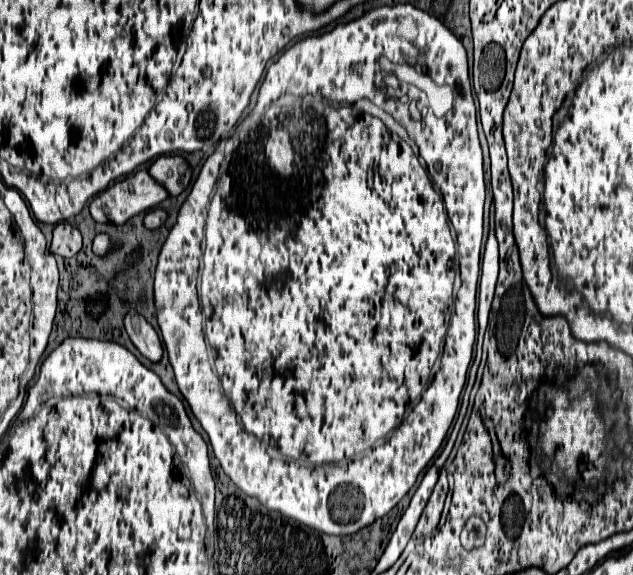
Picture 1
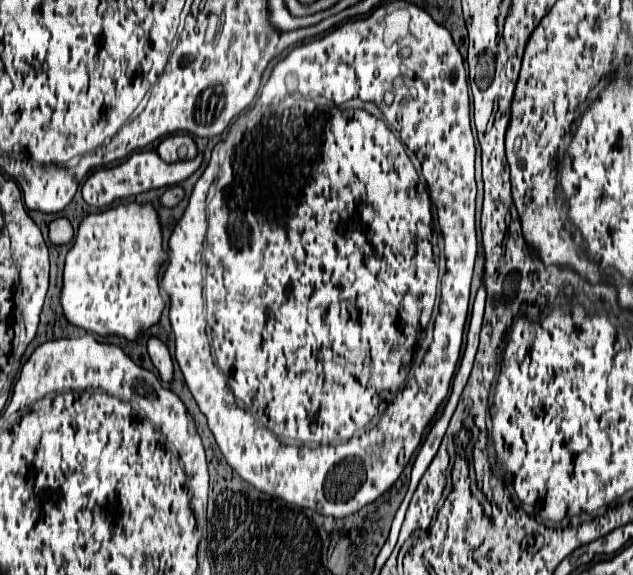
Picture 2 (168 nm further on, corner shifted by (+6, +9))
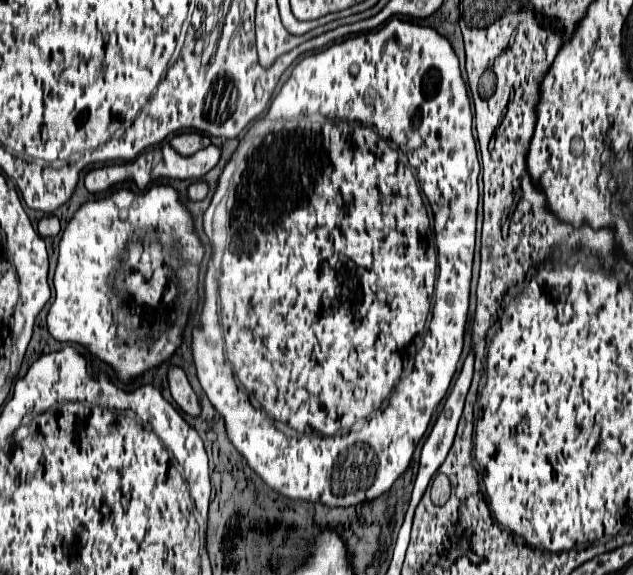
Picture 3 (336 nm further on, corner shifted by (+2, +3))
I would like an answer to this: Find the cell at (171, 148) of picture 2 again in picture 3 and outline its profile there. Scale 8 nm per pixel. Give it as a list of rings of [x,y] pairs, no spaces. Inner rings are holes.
[[[180,133],[180,135],[174,135],[172,137],[172,147],[180,153],[180,155],[192,155],[196,153],[198,149],[204,147],[202,143],[202,135],[200,133]]]

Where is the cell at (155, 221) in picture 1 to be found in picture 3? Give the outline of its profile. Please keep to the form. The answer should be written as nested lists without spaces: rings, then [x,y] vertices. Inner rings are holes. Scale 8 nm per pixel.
[[[196,181],[196,183],[192,183],[192,185],[188,187],[188,197],[190,197],[192,201],[204,199],[206,195],[208,195],[208,183],[204,183],[204,181]]]

